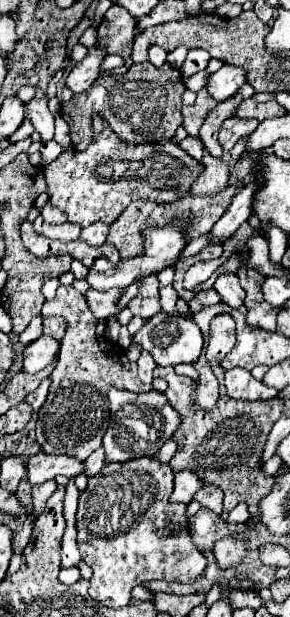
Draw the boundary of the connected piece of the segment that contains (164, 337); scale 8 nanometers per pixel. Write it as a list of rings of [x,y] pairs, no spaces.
[[[160,312],[154,318],[150,318],[132,336],[132,342],[142,346],[142,350],[148,350],[158,366],[176,366],[180,362],[190,364],[190,362],[198,360],[204,340],[202,340],[200,328],[190,318],[184,318],[184,316],[178,316],[178,314],[164,314],[164,312]]]

